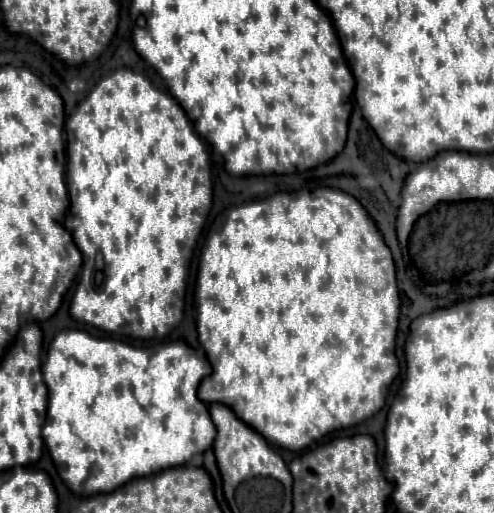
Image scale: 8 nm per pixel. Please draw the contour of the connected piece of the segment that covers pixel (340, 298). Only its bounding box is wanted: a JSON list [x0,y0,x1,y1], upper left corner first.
[197,188,401,450]

